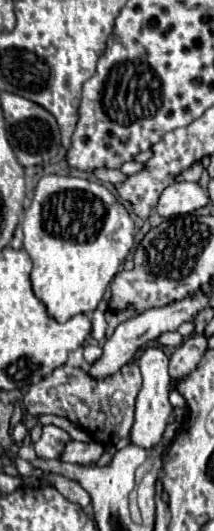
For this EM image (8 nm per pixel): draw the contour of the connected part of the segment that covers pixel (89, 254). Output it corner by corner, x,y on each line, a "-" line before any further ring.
42,176
32,206
24,212
24,250
32,260
32,290
44,304
48,316
56,322
66,322
76,314
92,314
98,308
108,284
118,274
122,262
134,246
134,222
128,210
114,198
114,194
92,180
76,176

